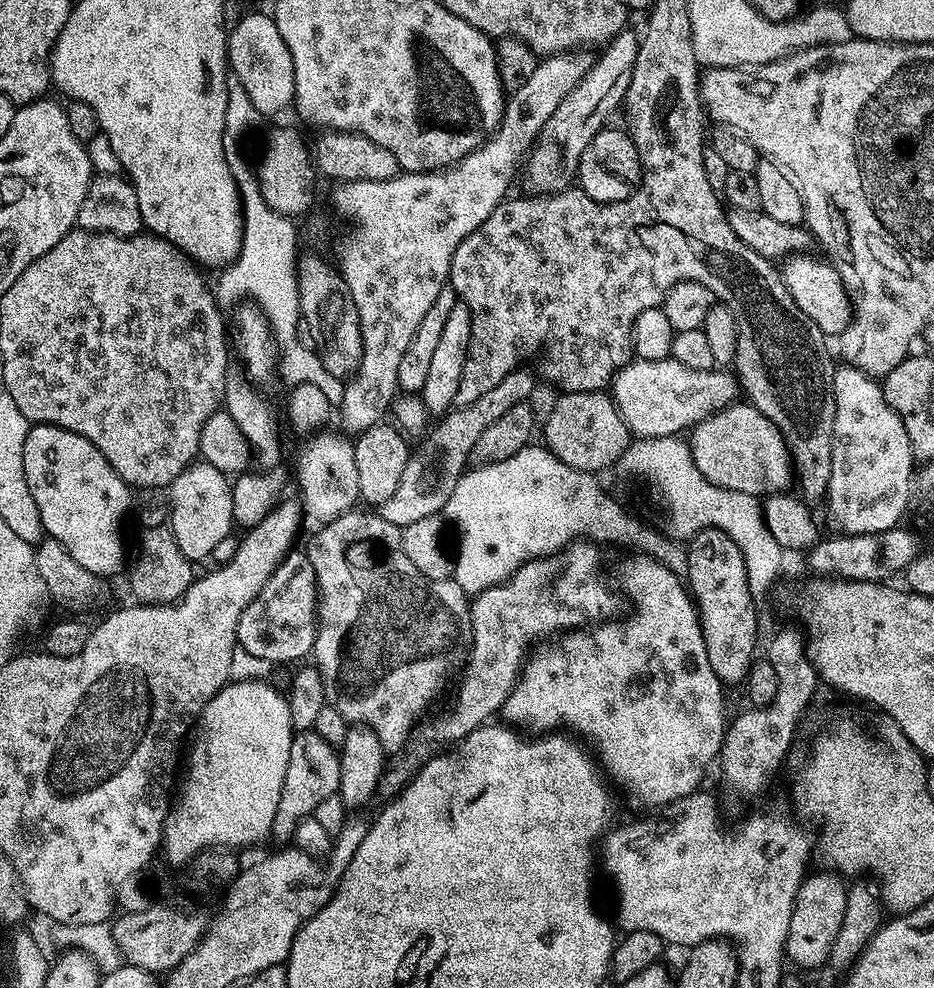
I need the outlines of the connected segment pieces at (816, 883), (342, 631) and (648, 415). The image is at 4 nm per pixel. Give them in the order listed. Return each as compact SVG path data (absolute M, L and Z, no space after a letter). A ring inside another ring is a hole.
M813 871L805 875L790 914L790 930L786 934L784 951L787 959L791 963L793 960L800 968L820 968L824 963L827 965L832 955L834 938L838 938L838 930L842 930L848 884L835 871L827 871Z
M360 511L344 512L338 518L321 523L317 527L320 529L317 530L316 537L306 545L310 566L314 566L316 587L318 589L318 627L316 630L316 641L310 656L311 659L316 659L313 660L314 666L322 674L324 695L330 707L338 710L338 714L342 714L342 718L346 718L352 724L364 724L370 730L374 730L374 734L378 734L378 742L382 742L385 753L392 754L392 752L398 751L403 746L407 738L409 740L417 718L425 713L426 709L424 707L431 702L432 695L443 686L444 675L456 663L456 667L461 663L462 657L466 652L466 641L470 636L470 625L468 622L470 600L465 592L456 585L455 579L424 579L423 574L414 566L414 562L410 562L410 558L406 558L406 554L402 550L402 542L400 541L401 529L394 527L390 522L386 522L386 518L382 518L375 511Z
M671 358L658 362L633 359L613 376L610 385L610 397L620 413L624 427L633 437L645 440L687 433L707 416L713 416L733 403L737 399L736 392L738 396L738 381L731 371L699 372L690 370L686 366L682 366L682 362Z

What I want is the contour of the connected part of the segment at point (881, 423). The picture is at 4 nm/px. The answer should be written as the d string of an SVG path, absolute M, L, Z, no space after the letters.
M851 366L837 367L832 383L836 403L832 431L830 486L826 505L841 533L889 532L897 527L912 496L912 439L904 420L890 407L879 379Z

